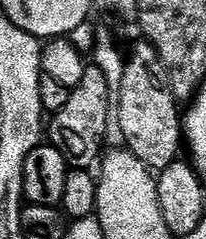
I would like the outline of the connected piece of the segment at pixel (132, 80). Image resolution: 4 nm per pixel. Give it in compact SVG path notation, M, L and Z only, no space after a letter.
M138 40L138 43L131 48L130 54L124 58L124 80L120 80L120 104L117 106L120 112L120 128L124 132L125 149L130 150L141 160L144 165L150 167L151 171L157 172L168 168L168 164L179 161L178 149L184 146L184 118L178 109L180 103L174 97L168 72L164 60L156 52L151 42Z

